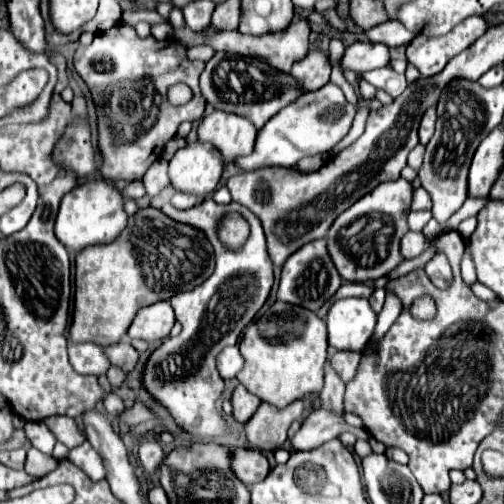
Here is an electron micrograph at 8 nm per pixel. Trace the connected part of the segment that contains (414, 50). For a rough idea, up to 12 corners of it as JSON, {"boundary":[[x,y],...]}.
{"boundary":[[468,17],[446,35],[416,35],[406,57],[422,77],[440,73],[490,25]]}

